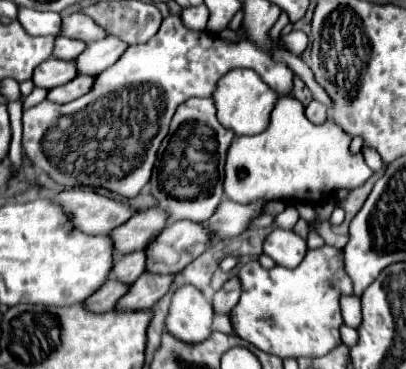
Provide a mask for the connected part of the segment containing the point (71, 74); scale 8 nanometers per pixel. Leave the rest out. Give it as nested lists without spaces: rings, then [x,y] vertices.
[[[49,58],[41,66],[37,66],[37,70],[33,74],[33,82],[35,82],[35,86],[51,90],[55,86],[71,82],[75,76],[77,76],[75,62],[65,62],[65,60],[59,60],[59,58]]]

